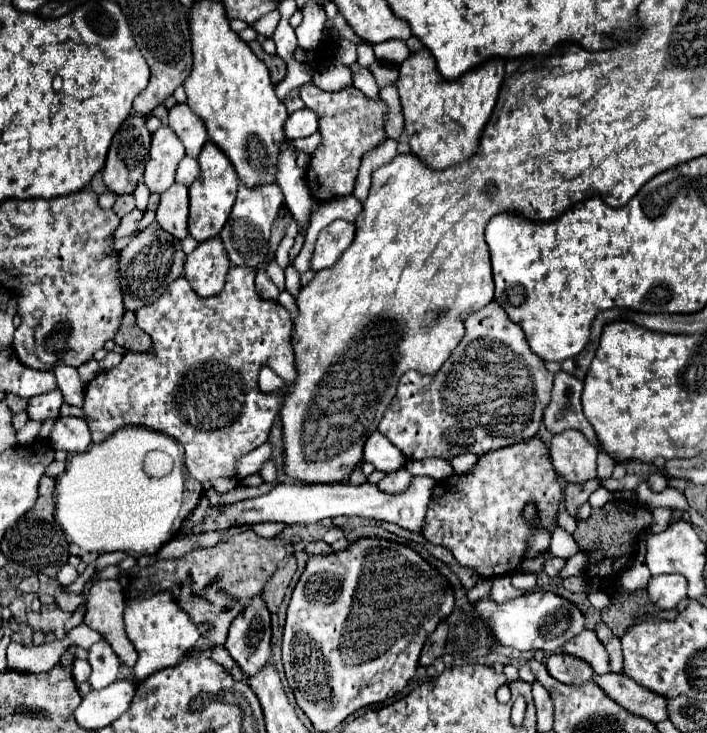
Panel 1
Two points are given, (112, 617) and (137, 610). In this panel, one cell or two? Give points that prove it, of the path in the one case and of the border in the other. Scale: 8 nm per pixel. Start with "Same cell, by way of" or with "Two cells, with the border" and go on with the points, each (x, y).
Two cells, with the border (126, 600), (124, 610), (125, 629), (127, 637), (131, 640), (138, 653), (137, 662), (133, 668)

